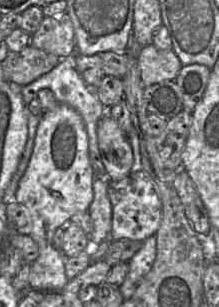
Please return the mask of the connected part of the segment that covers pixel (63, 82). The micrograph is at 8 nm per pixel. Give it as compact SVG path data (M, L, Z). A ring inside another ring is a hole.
M73 57L60 58L60 62L50 72L42 75L32 83L23 86L21 88L21 95L25 105L28 105L32 99L37 98L38 92L45 88L53 92L59 104L66 104L81 115L88 136L89 158L95 179L97 176L107 175L101 159L97 139L97 125L101 117L106 113L106 108L97 98L95 90L89 87L77 73L74 68Z

